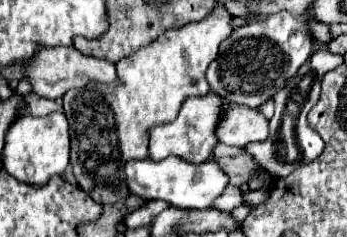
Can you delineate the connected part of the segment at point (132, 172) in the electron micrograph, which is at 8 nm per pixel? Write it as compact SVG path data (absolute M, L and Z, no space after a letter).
M167 157L163 161L133 159L125 163L125 183L129 193L141 199L161 199L179 209L209 209L213 199L227 187L227 175L213 161L195 165L179 157Z

